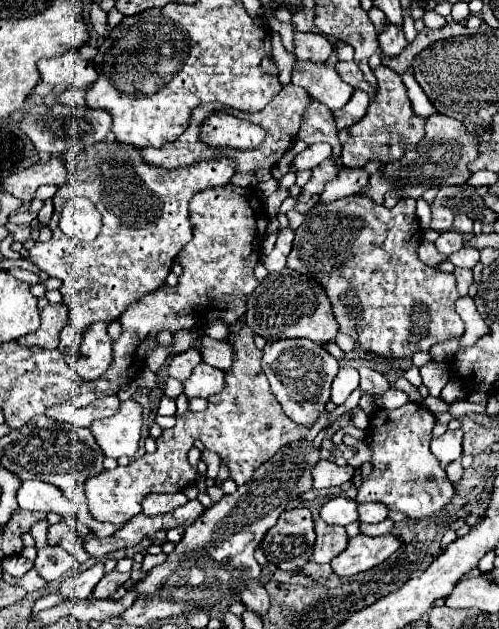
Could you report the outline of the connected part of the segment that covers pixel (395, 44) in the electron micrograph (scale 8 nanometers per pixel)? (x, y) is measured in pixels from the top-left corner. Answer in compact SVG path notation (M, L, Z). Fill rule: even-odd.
M384 23L382 31L380 31L380 51L384 55L398 55L404 47L406 47L406 37L404 37L404 29L394 25L394 23Z

